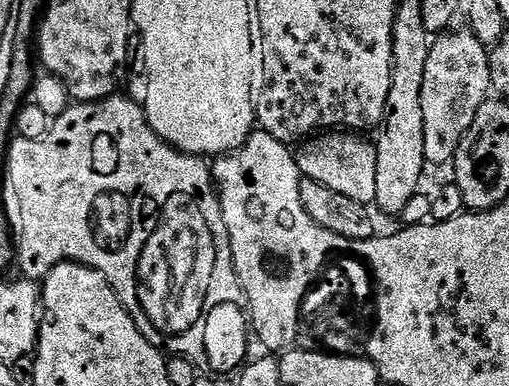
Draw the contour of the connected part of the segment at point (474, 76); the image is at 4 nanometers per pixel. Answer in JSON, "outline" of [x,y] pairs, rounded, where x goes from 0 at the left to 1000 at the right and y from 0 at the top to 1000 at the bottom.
{"outline":[[[878,83],[862,93],[845,119],[841,163],[833,174],[833,215],[829,218],[829,285],[833,288],[833,402],[847,430],[882,430],[900,399],[912,350],[927,329],[939,282],[955,269],[965,249],[963,225],[963,142],[957,122],[927,83]]]}

